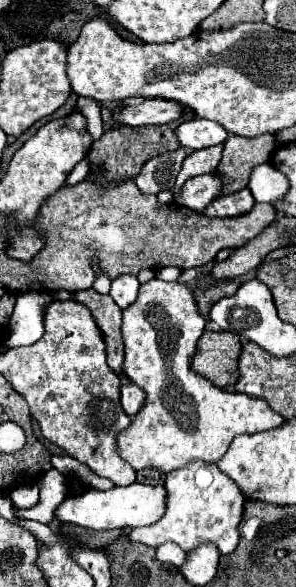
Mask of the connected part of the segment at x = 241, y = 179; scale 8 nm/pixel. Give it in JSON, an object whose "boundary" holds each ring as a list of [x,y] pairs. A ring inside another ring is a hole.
{"boundary":[[[263,134],[255,138],[229,136],[225,140],[223,158],[217,166],[217,172],[221,172],[225,182],[223,194],[233,194],[245,188],[253,168],[271,160],[273,148],[275,148],[273,134]]]}

